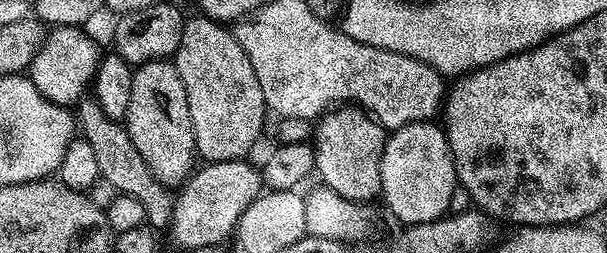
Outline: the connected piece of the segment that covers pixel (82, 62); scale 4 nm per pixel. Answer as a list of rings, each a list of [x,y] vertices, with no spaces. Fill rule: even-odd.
[[[56,26],[44,37],[39,50],[31,60],[31,82],[43,98],[56,102],[58,106],[74,107],[94,83],[101,49],[99,50],[98,44],[86,34],[87,32],[78,26]]]

